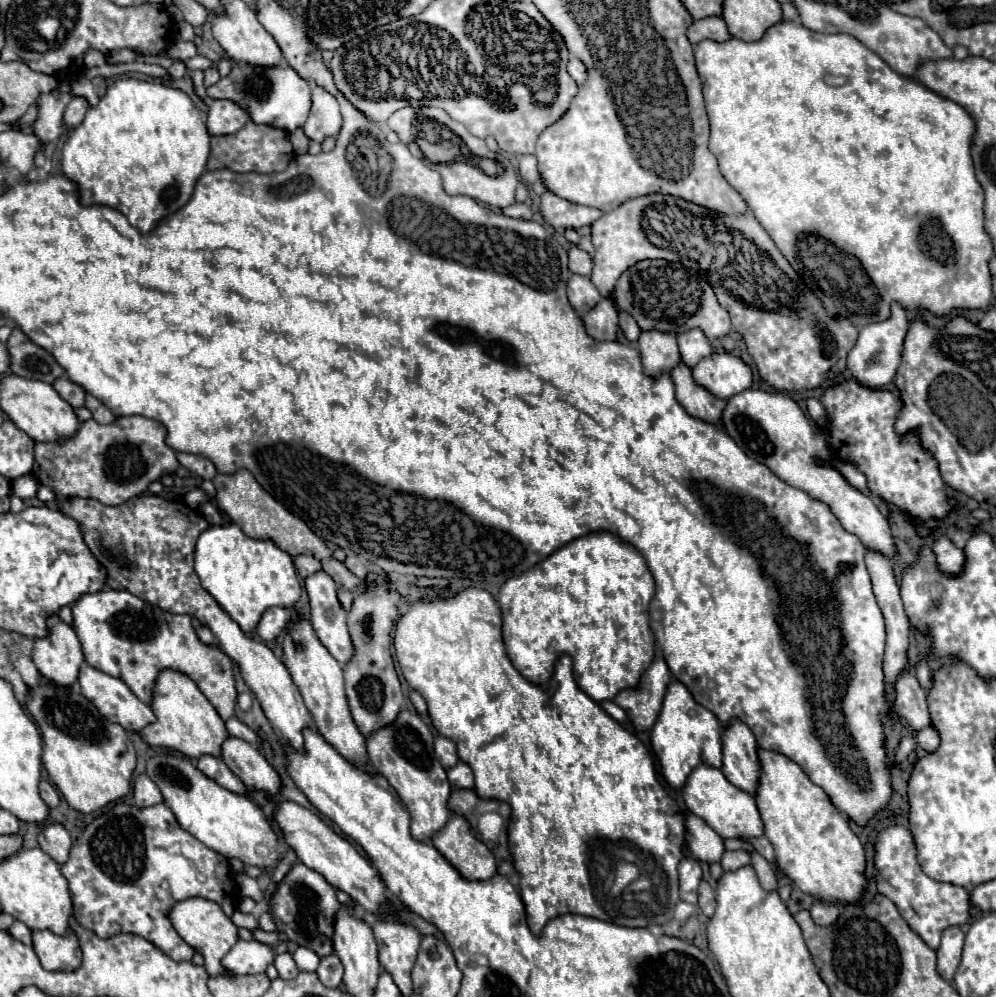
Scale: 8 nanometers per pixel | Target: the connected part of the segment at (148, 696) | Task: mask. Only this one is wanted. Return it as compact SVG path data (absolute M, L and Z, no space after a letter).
M102 589L92 595L82 595L72 605L72 617L86 661L98 671L120 677L140 701L150 705L158 675L164 669L172 669L190 675L222 719L232 717L236 707L232 661L220 647L204 645L198 639L190 615L164 611L130 591Z

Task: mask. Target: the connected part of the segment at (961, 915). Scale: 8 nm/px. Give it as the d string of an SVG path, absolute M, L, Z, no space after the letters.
M886 827L878 833L876 855L874 855L874 877L878 891L886 895L898 907L904 921L916 931L930 949L940 947L942 931L952 925L962 925L968 921L970 893L964 887L952 883L940 883L924 875L916 859L916 847L912 835L906 827Z

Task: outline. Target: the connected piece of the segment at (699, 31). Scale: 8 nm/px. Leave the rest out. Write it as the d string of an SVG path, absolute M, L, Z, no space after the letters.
M708 17L708 19L698 19L694 21L694 25L688 29L688 39L692 45L698 45L704 39L712 39L716 43L724 43L728 39L732 39L728 25L722 17Z

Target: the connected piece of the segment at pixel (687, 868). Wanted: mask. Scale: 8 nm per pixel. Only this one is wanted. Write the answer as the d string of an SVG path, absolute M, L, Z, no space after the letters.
M686 857L680 861L678 873L680 873L680 899L688 901L688 903L696 903L698 901L698 885L702 881L700 863L692 857Z

